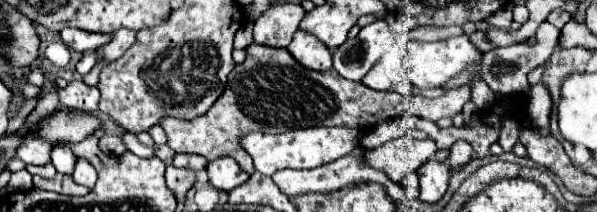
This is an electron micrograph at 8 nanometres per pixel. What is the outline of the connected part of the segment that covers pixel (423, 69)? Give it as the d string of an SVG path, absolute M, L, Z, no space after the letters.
M462 34L458 38L440 40L440 42L418 42L418 40L412 40L408 44L408 54L406 54L406 60L404 60L406 80L410 80L420 90L438 88L446 80L456 76L460 70L464 70L464 68L468 68L472 64L478 64L480 58L482 58L482 54L470 44L466 34Z

